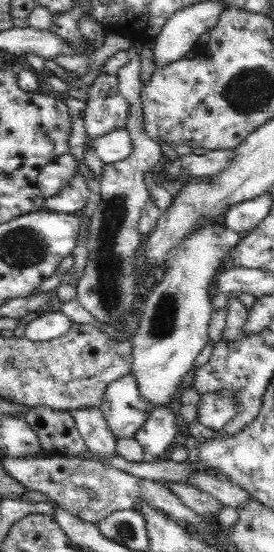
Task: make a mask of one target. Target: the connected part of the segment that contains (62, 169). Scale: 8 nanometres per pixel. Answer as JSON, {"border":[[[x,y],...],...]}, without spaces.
{"border":[[[70,152],[55,157],[38,170],[38,183],[45,199],[60,193],[64,186],[70,185],[72,177],[78,173],[78,164]]]}

